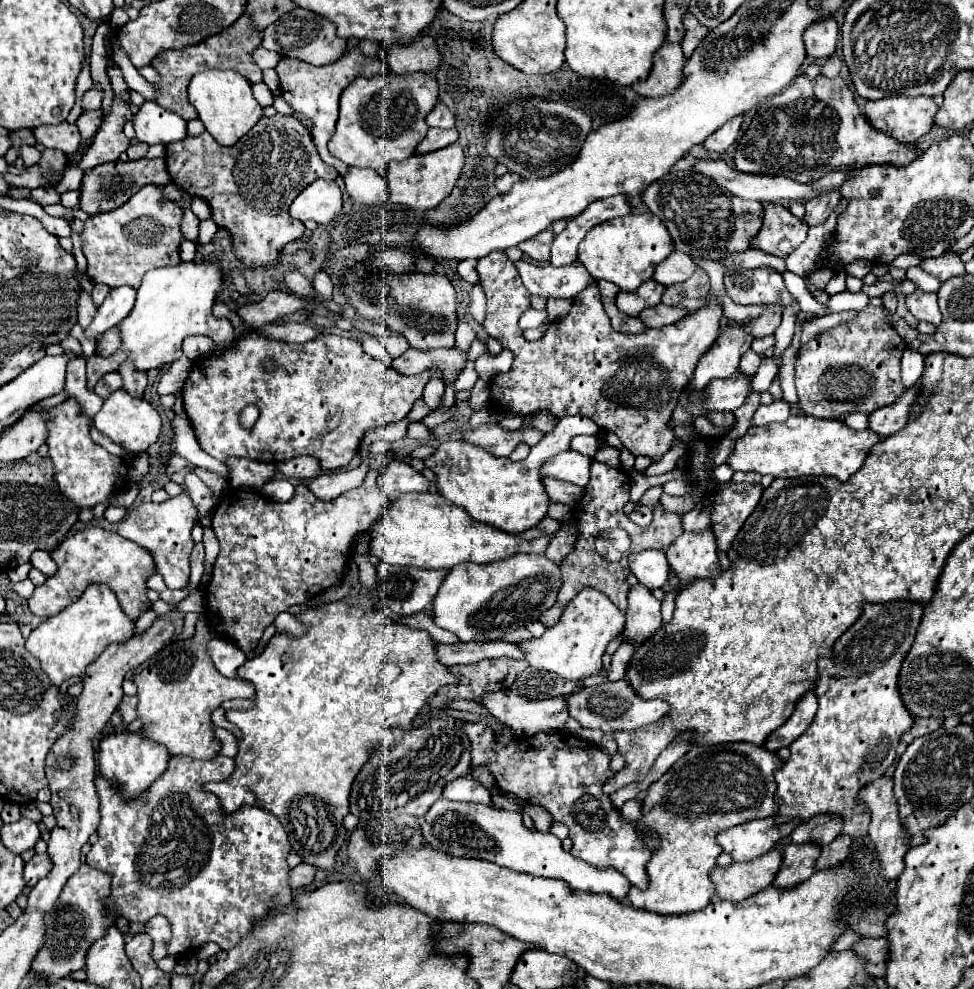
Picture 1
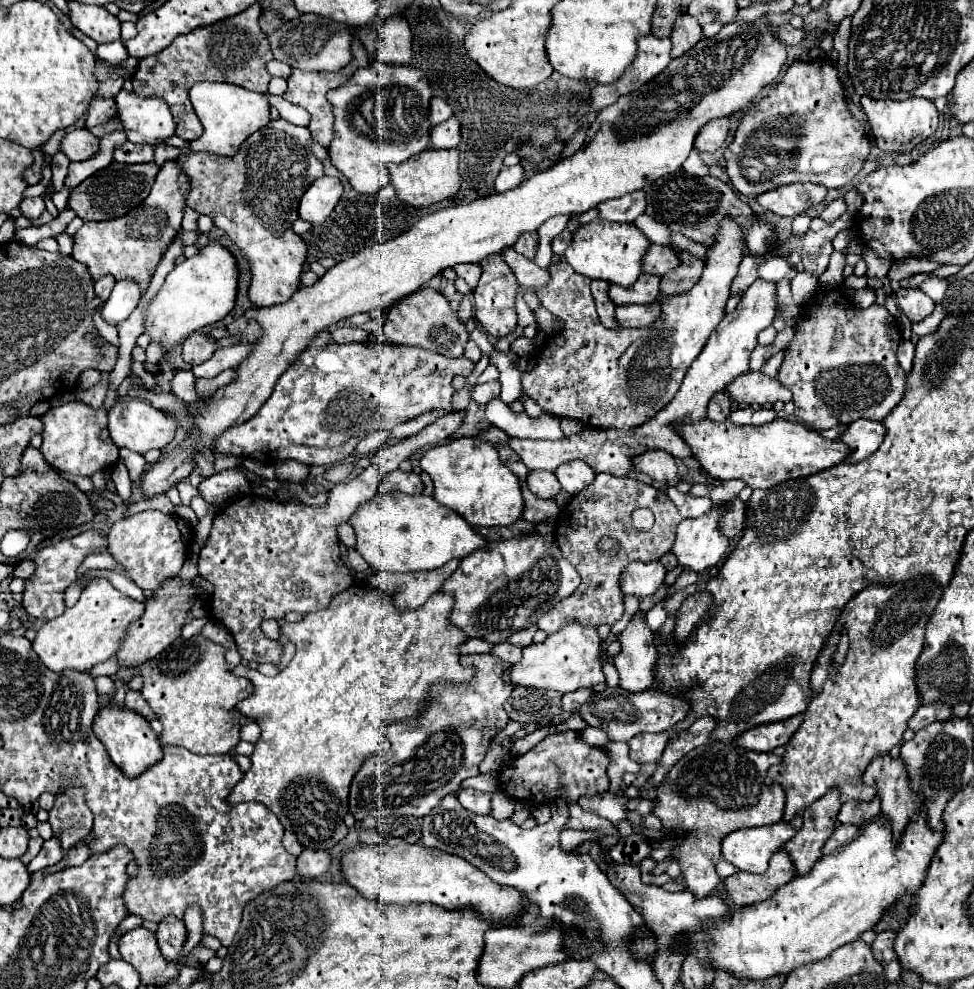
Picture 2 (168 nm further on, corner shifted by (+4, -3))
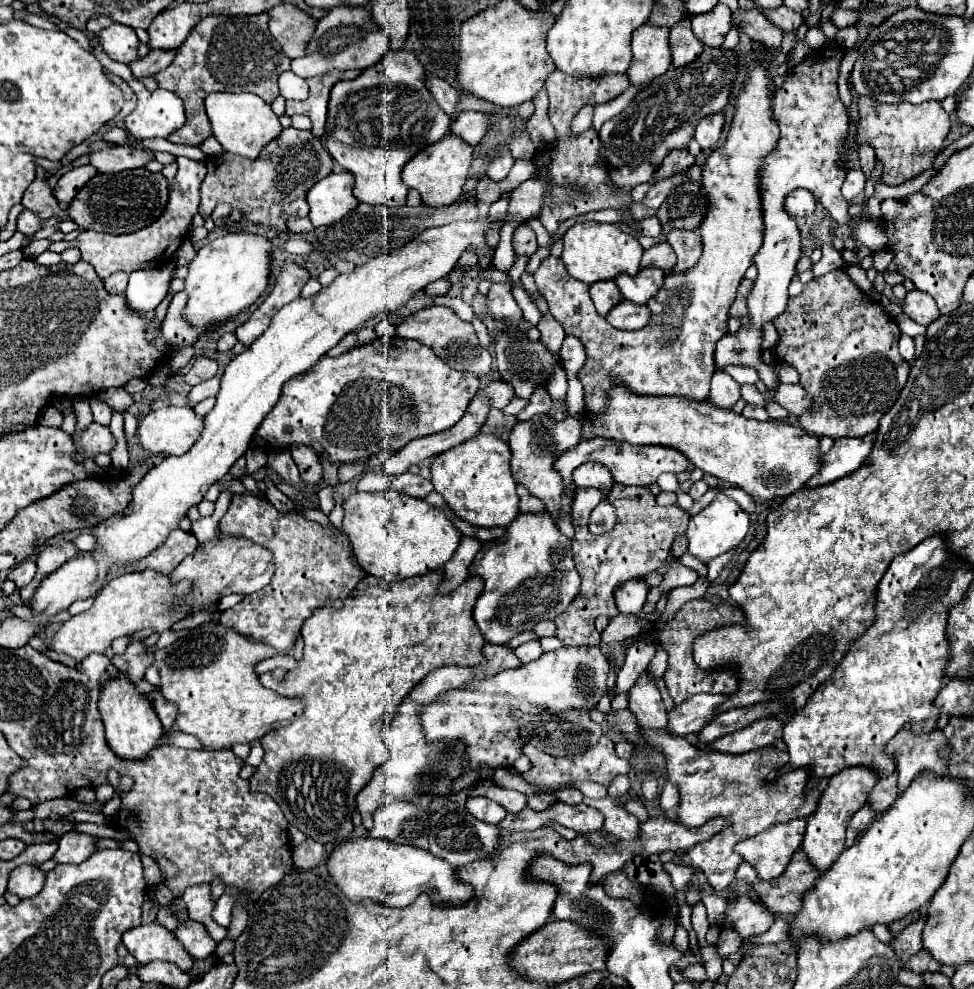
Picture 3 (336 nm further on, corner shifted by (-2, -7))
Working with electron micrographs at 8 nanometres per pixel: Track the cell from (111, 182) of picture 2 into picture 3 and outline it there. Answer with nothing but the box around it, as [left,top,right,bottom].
[69,169,167,233]

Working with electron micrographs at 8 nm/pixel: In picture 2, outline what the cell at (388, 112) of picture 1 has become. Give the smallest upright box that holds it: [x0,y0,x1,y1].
[327,61,431,193]

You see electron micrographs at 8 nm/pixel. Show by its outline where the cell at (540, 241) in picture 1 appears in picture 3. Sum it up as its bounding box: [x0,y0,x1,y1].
[513,225,537,257]

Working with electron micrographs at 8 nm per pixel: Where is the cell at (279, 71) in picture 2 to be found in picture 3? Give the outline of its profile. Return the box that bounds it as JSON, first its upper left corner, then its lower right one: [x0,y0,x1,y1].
[279,71,309,99]

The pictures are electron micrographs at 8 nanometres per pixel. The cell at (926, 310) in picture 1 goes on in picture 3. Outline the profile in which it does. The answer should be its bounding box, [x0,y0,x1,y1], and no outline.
[903,289,941,327]

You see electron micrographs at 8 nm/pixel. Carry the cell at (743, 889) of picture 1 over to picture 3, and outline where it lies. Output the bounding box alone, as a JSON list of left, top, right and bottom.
[751,851,821,917]

